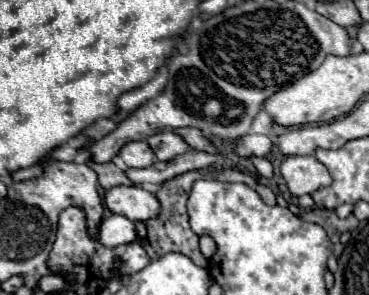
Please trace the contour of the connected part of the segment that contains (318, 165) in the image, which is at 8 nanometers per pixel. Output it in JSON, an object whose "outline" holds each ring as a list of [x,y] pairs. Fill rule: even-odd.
{"outline":[[[288,156],[280,170],[294,196],[314,194],[332,182],[326,166],[316,156]]]}

